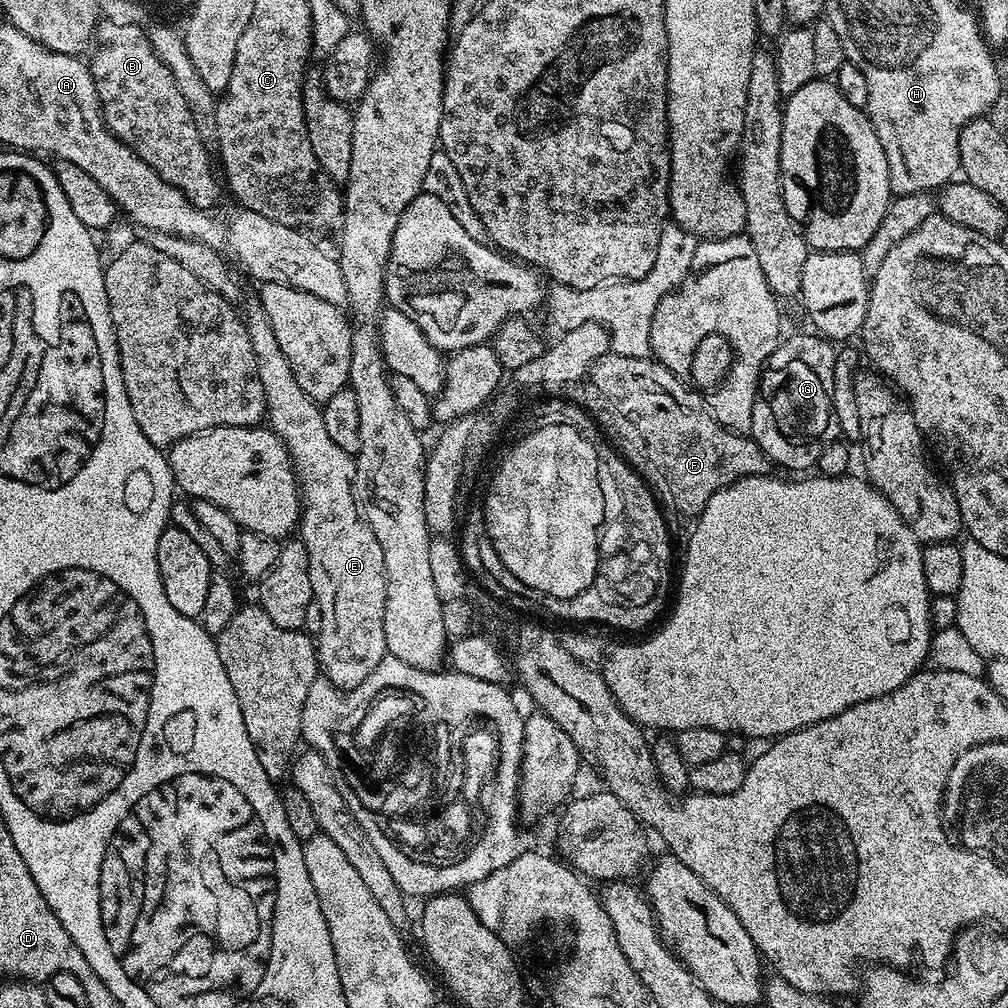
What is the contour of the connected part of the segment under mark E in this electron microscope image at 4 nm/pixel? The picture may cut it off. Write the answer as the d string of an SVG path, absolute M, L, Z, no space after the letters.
M252 298L242 308L244 325L250 334L250 342L254 345L254 358L258 362L258 378L262 378L262 390L266 394L267 423L276 437L288 448L296 469L302 511L298 525L298 539L306 546L306 554L310 554L310 586L315 607L320 607L320 640L318 636L319 665L326 679L341 690L348 691L358 687L373 672L378 662L388 651L386 646L386 630L384 615L386 614L386 562L382 562L382 546L378 546L378 538L374 538L374 530L370 530L368 521L364 519L358 507L354 481L356 478L356 461L346 454L332 441L326 430L326 422L322 422L321 405L315 404L298 386L298 378L294 378L294 370L290 370L290 362L286 362L286 354L282 354L282 346L278 346L278 338L274 338L274 330L270 327L270 318L266 318L266 310L259 299Z

